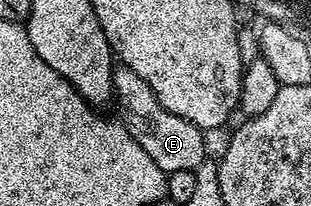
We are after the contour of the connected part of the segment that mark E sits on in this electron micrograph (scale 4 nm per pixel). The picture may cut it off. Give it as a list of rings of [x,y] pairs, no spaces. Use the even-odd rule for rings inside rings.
[[[120,65],[113,70],[112,75],[113,94],[116,96],[116,105],[120,107],[120,121],[127,132],[130,133],[142,149],[146,149],[150,161],[158,165],[165,173],[169,171],[195,171],[201,163],[205,162],[204,139],[205,132],[178,117],[178,113],[170,113],[158,101],[154,89],[146,85],[146,81],[134,73],[129,67]]]

